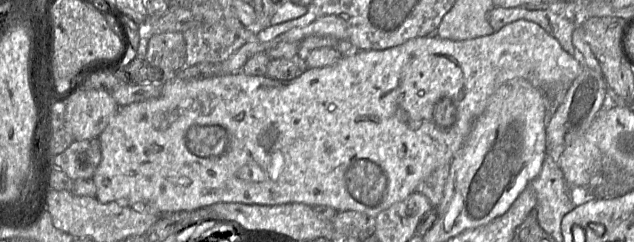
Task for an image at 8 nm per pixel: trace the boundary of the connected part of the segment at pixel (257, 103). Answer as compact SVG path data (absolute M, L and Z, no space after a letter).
M518 20L494 33L473 39L453 41L432 34L411 38L404 43L381 50L353 50L331 66L307 68L299 77L280 81L267 75L251 76L242 71L234 74L218 74L205 78L181 79L167 75L162 82L158 97L122 106L98 136L101 162L92 181L96 186L95 198L101 203L127 203L133 207L149 208L149 213L162 215L183 210L195 210L220 202L277 205L303 203L311 207L324 205L337 212L353 210L372 217L403 201L417 191L418 186L436 169L450 165L463 145L474 121L484 112L490 96L504 83L524 79L537 87L546 99L546 129L557 107L562 103L573 81L583 70L583 63L566 52L559 41L538 24Z

